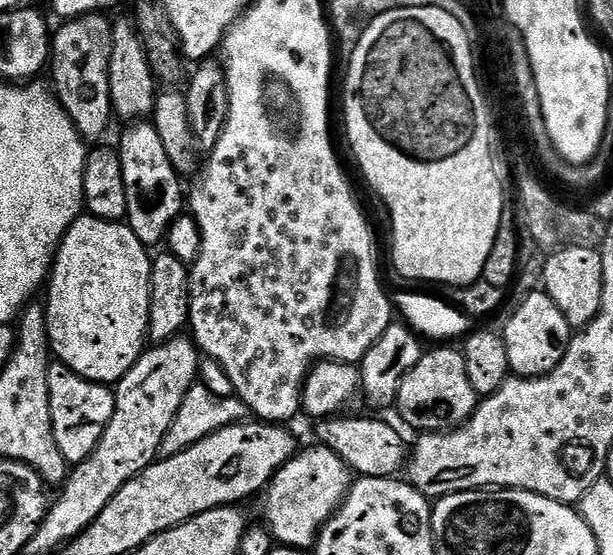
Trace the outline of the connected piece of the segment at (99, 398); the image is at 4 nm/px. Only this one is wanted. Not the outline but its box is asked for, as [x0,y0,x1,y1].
[48,363,116,466]

